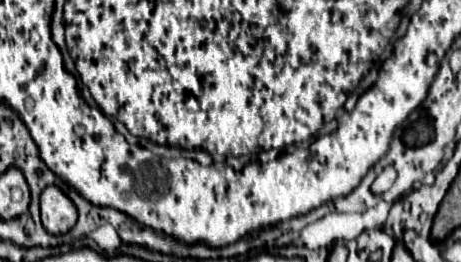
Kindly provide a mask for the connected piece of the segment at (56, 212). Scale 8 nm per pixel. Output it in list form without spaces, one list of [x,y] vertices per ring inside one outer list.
[[[55,185],[41,193],[41,221],[51,235],[67,233],[77,221],[77,209],[73,201]]]

